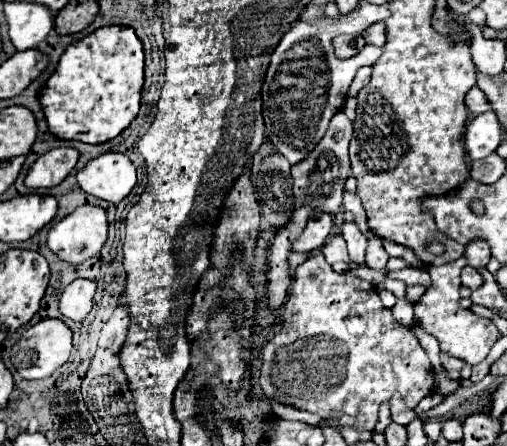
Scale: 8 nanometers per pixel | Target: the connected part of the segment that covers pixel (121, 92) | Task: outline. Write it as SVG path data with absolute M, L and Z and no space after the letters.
M103 26L93 34L73 42L61 56L55 72L45 82L39 96L49 132L59 140L79 140L103 144L119 136L137 116L143 86L143 44L129 26Z

